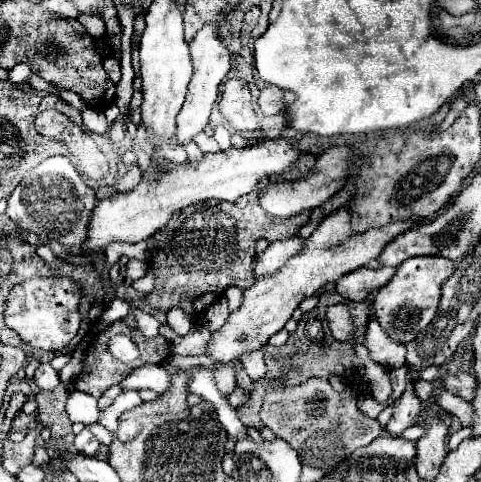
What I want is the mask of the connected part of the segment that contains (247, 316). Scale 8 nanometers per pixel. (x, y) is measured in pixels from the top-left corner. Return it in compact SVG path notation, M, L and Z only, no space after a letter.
M339 209L317 225L313 235L305 241L305 247L293 255L277 273L255 279L255 283L243 291L241 307L231 311L225 325L211 333L211 341L207 345L207 357L225 365L223 369L213 369L213 381L217 383L221 395L227 397L235 391L237 371L241 369L239 359L267 345L269 337L285 327L303 299L317 293L327 283L333 283L339 277L367 265L371 259L377 259L377 253L381 253L391 237L397 237L397 233L407 231L411 225L411 221L391 223L379 229L369 229L369 233L363 235L353 235L349 233L349 211Z

